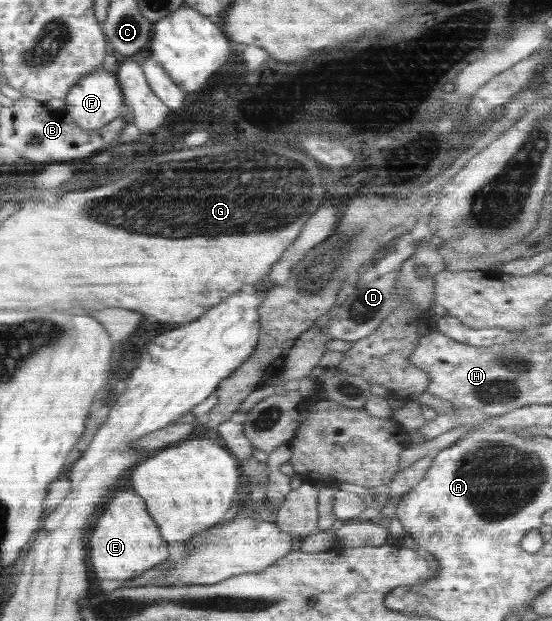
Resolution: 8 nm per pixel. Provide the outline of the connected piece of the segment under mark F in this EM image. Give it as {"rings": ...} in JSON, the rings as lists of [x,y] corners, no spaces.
{"rings":[[[103,67],[91,71],[73,83],[65,95],[66,110],[78,127],[84,131],[98,131],[103,125],[120,116],[120,107],[124,99],[123,91],[117,82],[117,76]]]}

